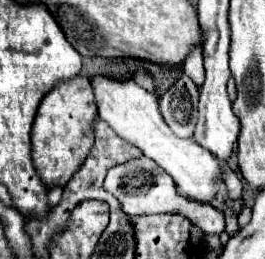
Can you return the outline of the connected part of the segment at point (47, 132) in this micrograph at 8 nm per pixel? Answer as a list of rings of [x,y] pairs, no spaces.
[[[72,77],[68,81],[58,81],[42,99],[36,121],[32,127],[32,161],[46,183],[46,187],[64,187],[70,175],[78,169],[78,163],[86,159],[92,147],[92,123],[96,117],[94,93],[90,91],[90,83],[86,77]]]

